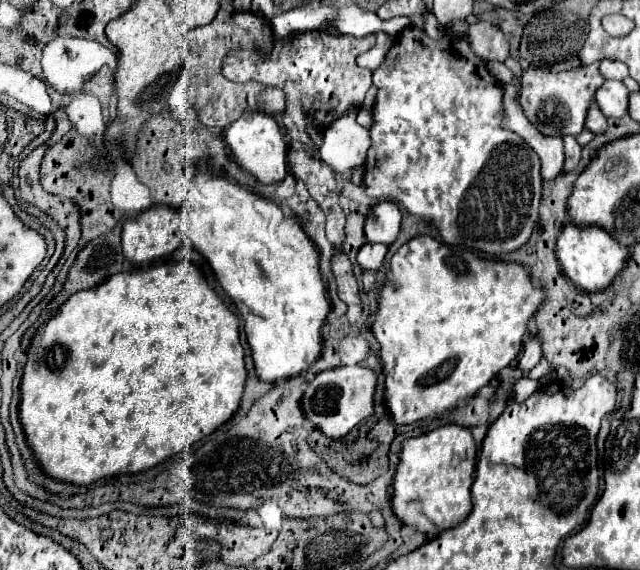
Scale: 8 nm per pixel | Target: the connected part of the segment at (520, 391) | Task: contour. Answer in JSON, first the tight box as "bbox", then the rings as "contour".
{"bbox":[511,377,539,399],"contour":[[[523,377],[523,379],[519,379],[519,381],[513,385],[511,397],[513,397],[513,399],[527,399],[527,395],[531,395],[531,391],[535,391],[537,387],[539,387],[537,381],[533,381],[533,379],[529,379],[529,377]]]}

